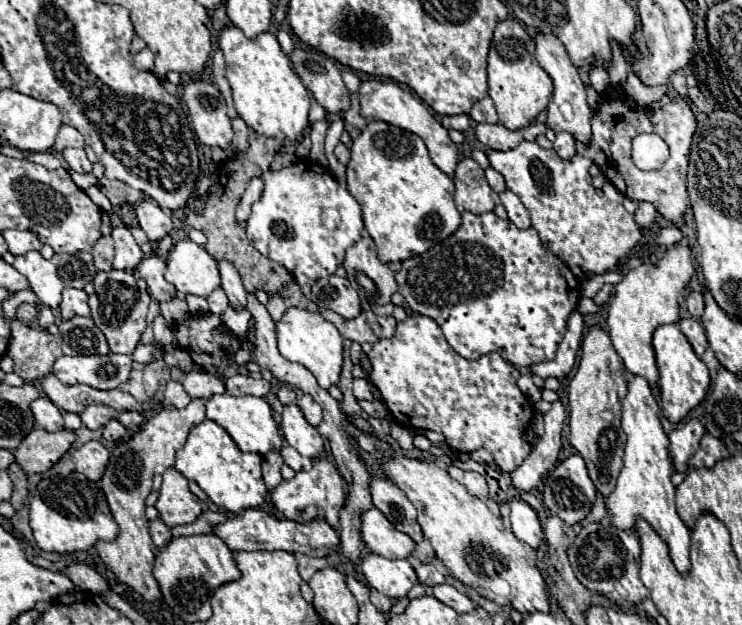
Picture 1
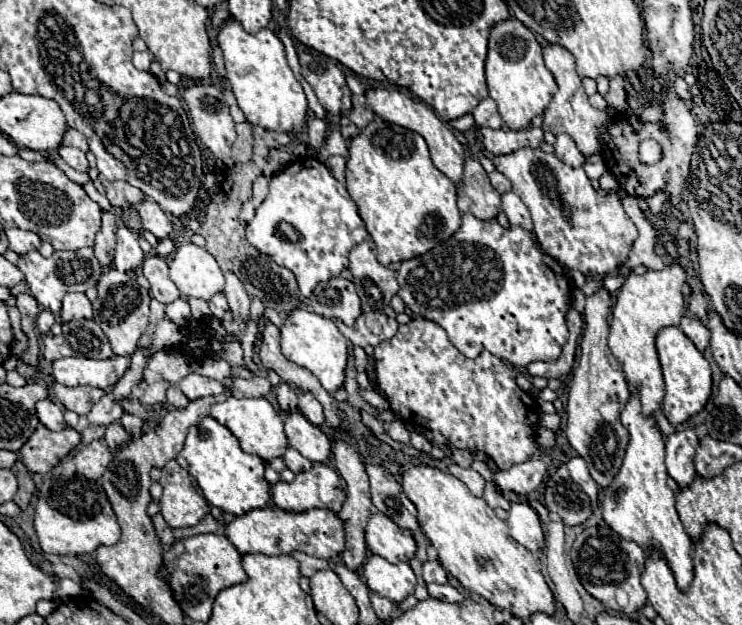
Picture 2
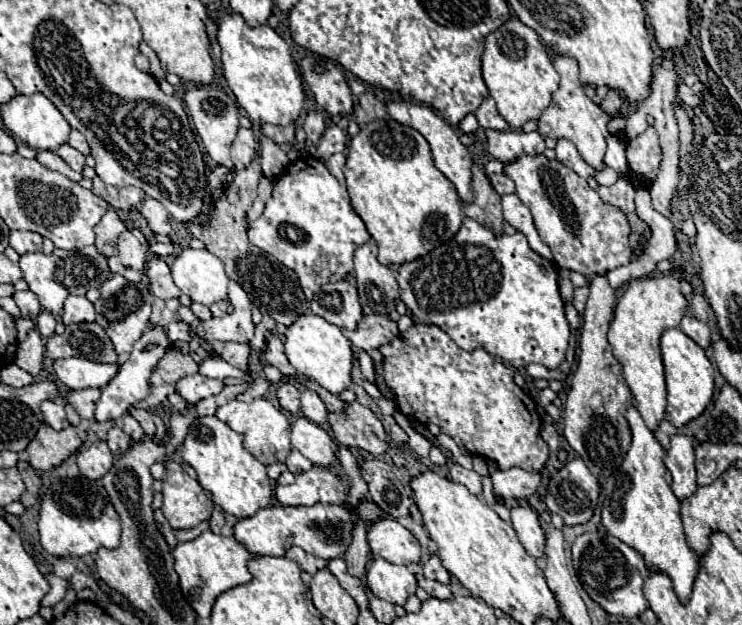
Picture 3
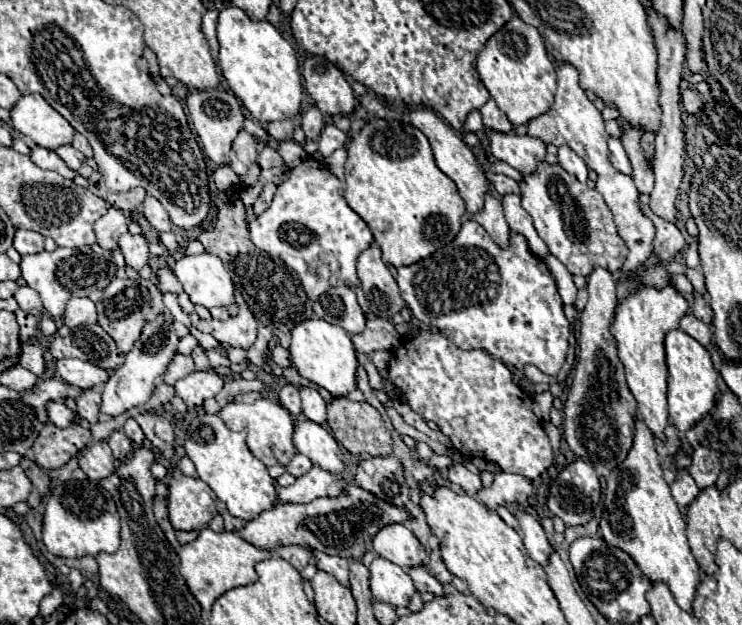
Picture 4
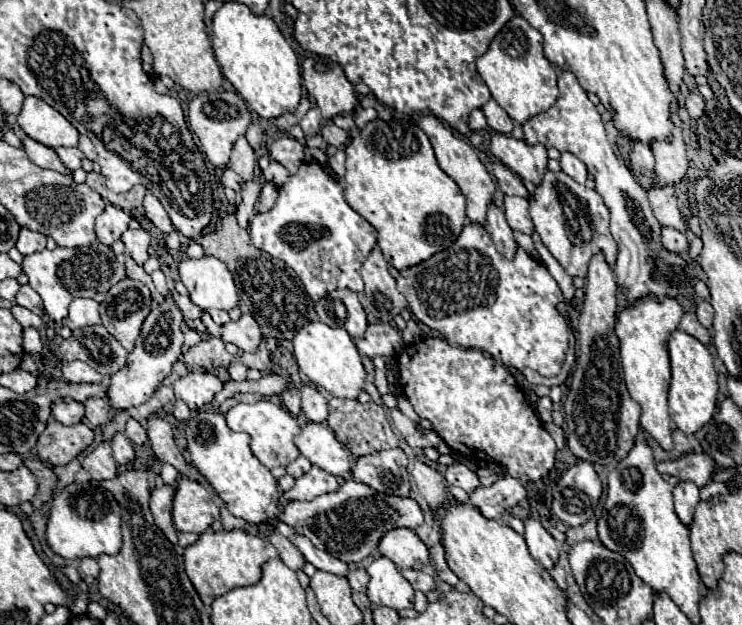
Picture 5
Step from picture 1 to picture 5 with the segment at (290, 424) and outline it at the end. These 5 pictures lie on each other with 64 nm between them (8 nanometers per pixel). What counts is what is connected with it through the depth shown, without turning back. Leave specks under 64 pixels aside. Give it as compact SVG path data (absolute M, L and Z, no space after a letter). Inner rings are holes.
M306 422L300 428L300 434L294 438L294 444L314 466L326 470L328 474L338 478L350 474L348 450L342 448L326 424Z

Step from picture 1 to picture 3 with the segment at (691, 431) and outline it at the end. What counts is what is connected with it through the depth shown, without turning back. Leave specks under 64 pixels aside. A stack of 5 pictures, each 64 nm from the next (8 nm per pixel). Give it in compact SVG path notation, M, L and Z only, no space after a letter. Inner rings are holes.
M670 436L670 448L666 450L666 456L666 468L674 478L672 490L676 498L688 498L698 486L694 470L694 436Z

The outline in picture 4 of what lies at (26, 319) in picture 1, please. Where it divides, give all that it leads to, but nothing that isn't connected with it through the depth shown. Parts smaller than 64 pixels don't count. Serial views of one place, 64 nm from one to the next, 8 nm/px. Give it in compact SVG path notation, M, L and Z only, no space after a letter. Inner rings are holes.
M22 286L22 288L16 290L14 298L16 298L18 306L20 306L24 312L28 312L28 314L32 314L32 316L36 316L36 318L40 318L40 316L44 314L42 302L40 302L40 296L38 296L36 290L32 290L32 288L28 288L28 286ZM34 340L32 344L20 346L20 360L18 364L26 370L30 370L36 376L44 374L44 360L42 360L42 344L40 340Z

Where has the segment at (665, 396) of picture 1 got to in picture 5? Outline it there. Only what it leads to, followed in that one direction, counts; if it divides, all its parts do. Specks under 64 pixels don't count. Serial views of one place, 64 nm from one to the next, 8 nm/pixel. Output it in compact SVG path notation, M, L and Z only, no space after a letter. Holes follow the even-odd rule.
M676 330L670 334L668 352L670 352L670 364L672 364L672 380L670 380L670 392L668 392L670 418L674 420L678 430L696 432L712 418L716 408L718 374L714 370L712 356L702 342L698 342L694 336L682 330Z

